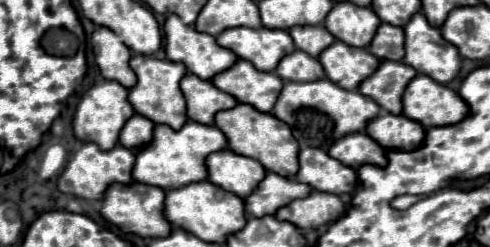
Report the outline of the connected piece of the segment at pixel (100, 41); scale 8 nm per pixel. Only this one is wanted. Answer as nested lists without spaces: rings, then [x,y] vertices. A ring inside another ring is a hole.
[[[97,28],[91,36],[91,46],[103,78],[115,80],[125,88],[131,88],[137,82],[129,68],[131,50],[109,28]]]

